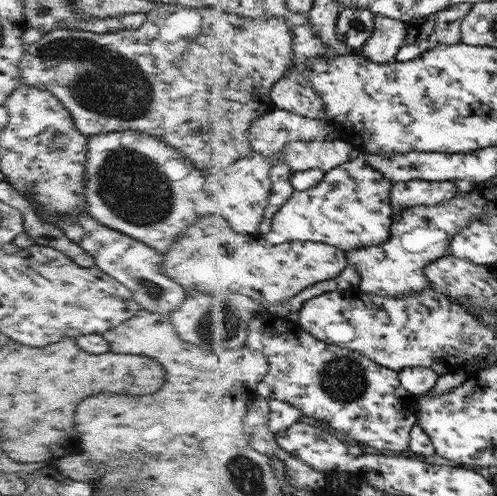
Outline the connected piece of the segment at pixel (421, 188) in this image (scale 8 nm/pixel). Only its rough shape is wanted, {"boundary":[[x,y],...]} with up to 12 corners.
{"boundary":[[452,180],[395,183],[395,214],[437,205],[460,192]]}

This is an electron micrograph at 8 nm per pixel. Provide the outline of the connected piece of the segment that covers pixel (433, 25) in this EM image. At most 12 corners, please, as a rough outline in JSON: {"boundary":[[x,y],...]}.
{"boundary":[[471,3],[408,22],[397,60],[420,58],[442,44],[460,44]]}

